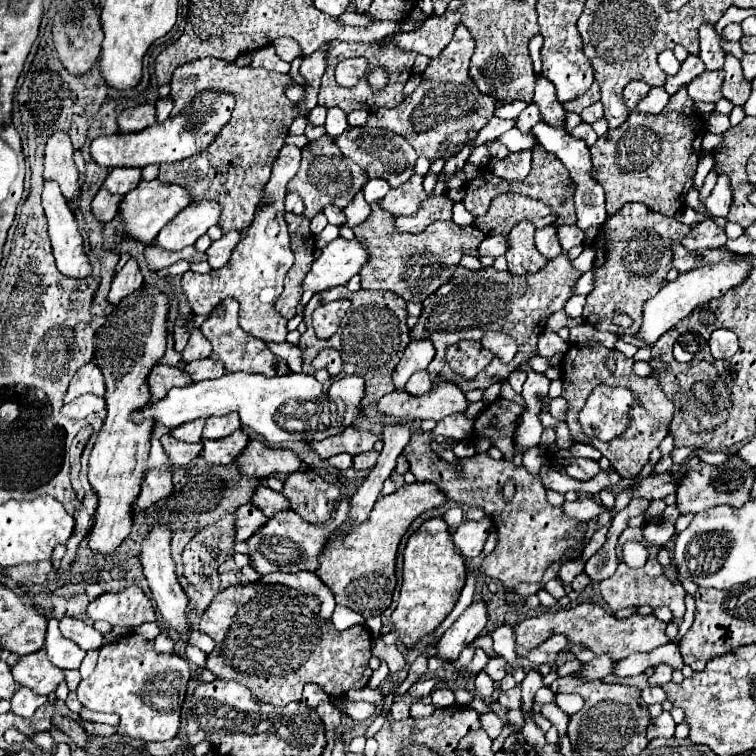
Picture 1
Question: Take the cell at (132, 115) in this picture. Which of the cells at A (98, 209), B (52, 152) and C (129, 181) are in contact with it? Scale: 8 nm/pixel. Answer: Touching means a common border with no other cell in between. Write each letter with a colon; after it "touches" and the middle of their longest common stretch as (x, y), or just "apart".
A: apart
B: apart
C: apart

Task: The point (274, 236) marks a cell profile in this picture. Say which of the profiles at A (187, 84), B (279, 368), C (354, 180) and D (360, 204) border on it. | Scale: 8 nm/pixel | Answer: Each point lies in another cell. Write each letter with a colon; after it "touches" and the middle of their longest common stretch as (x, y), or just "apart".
A: touches (262, 186)
B: touches (238, 319)
C: touches (296, 171)
D: apart

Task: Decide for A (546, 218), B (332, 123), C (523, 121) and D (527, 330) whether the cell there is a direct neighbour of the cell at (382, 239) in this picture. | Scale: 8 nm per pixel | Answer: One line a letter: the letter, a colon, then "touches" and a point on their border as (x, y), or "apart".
A: touches (479, 229)
B: apart
C: apart
D: touches (442, 284)

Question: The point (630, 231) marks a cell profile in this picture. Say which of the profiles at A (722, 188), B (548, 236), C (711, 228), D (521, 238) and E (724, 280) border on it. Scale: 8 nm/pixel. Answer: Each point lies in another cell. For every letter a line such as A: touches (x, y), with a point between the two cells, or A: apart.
A: apart
B: apart
C: touches (686, 236)
D: apart
E: touches (642, 308)

